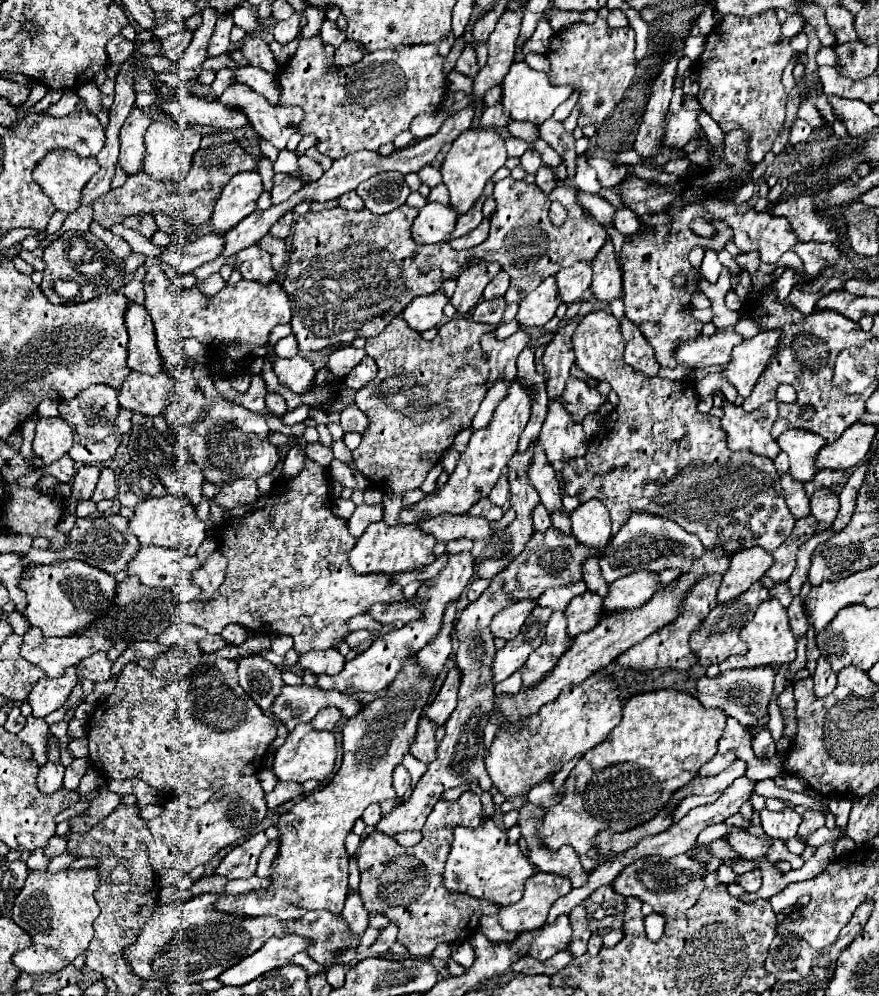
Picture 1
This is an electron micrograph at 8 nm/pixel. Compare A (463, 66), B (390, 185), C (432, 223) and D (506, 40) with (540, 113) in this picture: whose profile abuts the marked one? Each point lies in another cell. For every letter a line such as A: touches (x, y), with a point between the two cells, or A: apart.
A: apart
B: apart
C: apart
D: touches (506, 73)

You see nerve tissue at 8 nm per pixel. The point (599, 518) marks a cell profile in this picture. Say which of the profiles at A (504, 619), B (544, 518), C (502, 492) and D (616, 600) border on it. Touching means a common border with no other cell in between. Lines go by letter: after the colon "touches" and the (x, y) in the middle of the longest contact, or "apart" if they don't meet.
A: apart
B: apart
C: apart
D: apart

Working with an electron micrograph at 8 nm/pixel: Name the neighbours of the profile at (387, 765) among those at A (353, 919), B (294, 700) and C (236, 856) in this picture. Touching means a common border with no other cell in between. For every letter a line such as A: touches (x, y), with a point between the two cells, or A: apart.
A: touches (344, 901)
B: touches (367, 704)
C: touches (221, 875)

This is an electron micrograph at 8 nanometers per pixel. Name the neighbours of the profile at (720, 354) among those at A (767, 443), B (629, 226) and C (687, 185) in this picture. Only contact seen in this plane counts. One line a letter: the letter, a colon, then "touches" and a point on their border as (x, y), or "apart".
A: apart
B: apart
C: touches (683, 343)

